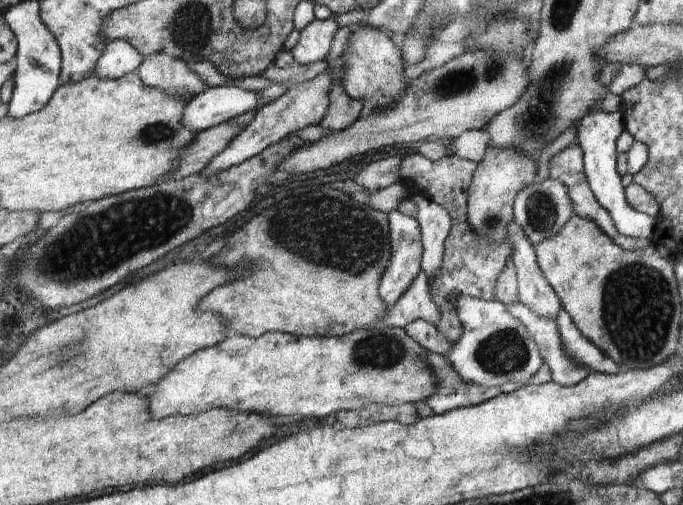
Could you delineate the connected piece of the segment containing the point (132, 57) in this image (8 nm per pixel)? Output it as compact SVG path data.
M126 40L107 41L94 73L102 80L116 80L137 71L143 60L142 54Z

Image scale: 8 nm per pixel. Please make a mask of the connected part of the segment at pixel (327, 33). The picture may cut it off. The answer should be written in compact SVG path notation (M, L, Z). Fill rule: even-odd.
M331 17L316 19L308 24L301 30L298 44L291 50L295 62L305 65L324 60L330 52L330 44L338 28Z

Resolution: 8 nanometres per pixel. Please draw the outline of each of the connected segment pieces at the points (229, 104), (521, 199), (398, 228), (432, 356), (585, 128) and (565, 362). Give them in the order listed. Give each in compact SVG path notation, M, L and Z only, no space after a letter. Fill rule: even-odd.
M235 86L208 87L184 106L180 124L199 133L246 112L256 112L263 106L260 92Z
M546 178L542 182L532 182L524 186L524 190L518 193L513 204L513 219L518 222L522 232L528 236L532 246L538 246L542 240L548 240L550 236L556 236L574 215L574 205L568 189L553 178Z
M390 211L387 213L387 218L389 220L391 255L388 268L386 268L380 281L379 295L385 304L392 308L392 306L398 305L404 292L410 288L410 284L418 276L421 269L423 246L420 226L415 218L398 211Z
M428 351L426 362L436 376L436 392L426 402L413 404L422 418L482 404L501 393L498 387L482 390L480 386L466 384L442 355Z
M601 109L594 110L594 112L588 112L578 122L576 144L583 150L583 166L588 184L596 200L599 200L600 206L603 206L612 217L618 232L627 237L650 239L657 228L657 219L634 210L628 204L625 188L622 186L621 176L617 171L619 151L616 143L624 129L624 116L621 109L614 113L606 113Z
M520 302L506 304L506 310L526 326L530 338L540 350L543 362L552 372L552 381L570 386L578 384L591 373L586 366L574 362L574 359L570 358L560 346L557 318L548 318L548 316L540 318L528 306Z

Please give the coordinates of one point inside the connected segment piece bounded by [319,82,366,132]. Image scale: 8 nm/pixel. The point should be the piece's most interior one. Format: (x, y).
(343, 111)

